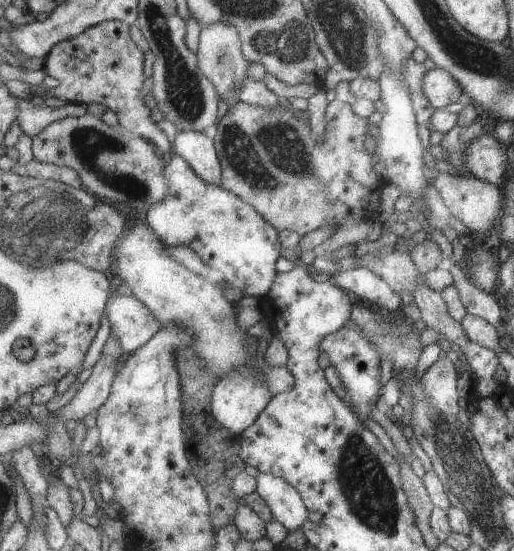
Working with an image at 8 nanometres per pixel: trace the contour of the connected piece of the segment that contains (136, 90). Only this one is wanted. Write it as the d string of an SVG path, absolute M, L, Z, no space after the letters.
M108 20L98 25L89 27L76 37L67 39L66 41L57 43L53 47L53 51L44 60L44 71L48 76L55 78L59 85L56 88L44 88L42 86L29 85L32 94L41 97L53 97L66 100L67 103L88 104L101 103L114 111L118 115L119 125L124 129L150 140L156 147L159 154L170 155L172 143L168 141L168 137L164 135L164 131L152 121L150 117L150 107L142 101L142 87L146 81L146 73L144 71L144 61L146 61L145 51L134 41L131 34L131 25L124 21Z

